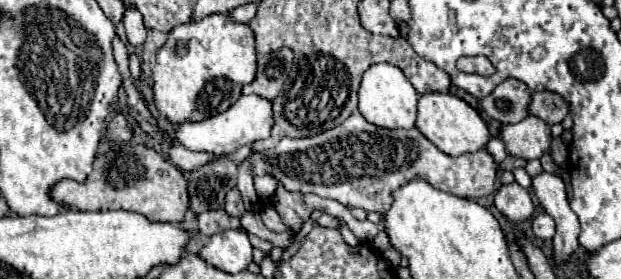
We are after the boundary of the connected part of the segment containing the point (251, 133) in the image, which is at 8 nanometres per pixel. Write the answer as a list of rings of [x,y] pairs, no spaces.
[[[242,95],[226,113],[200,123],[180,123],[174,127],[174,137],[190,151],[208,151],[214,155],[232,155],[242,145],[252,145],[258,139],[268,139],[272,129],[272,101],[260,95]]]

